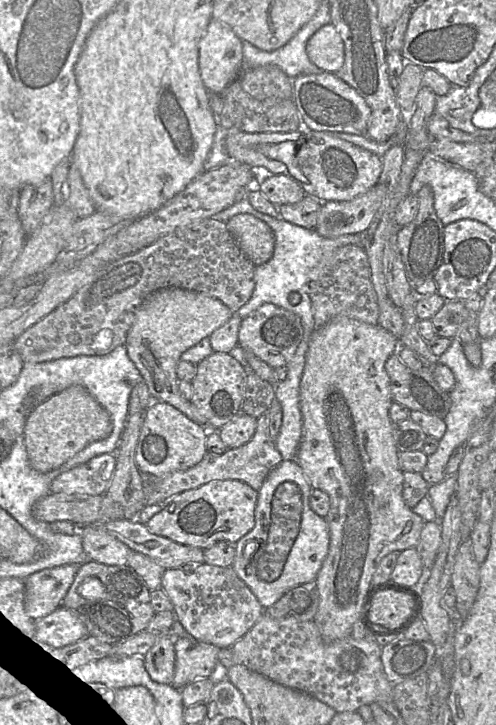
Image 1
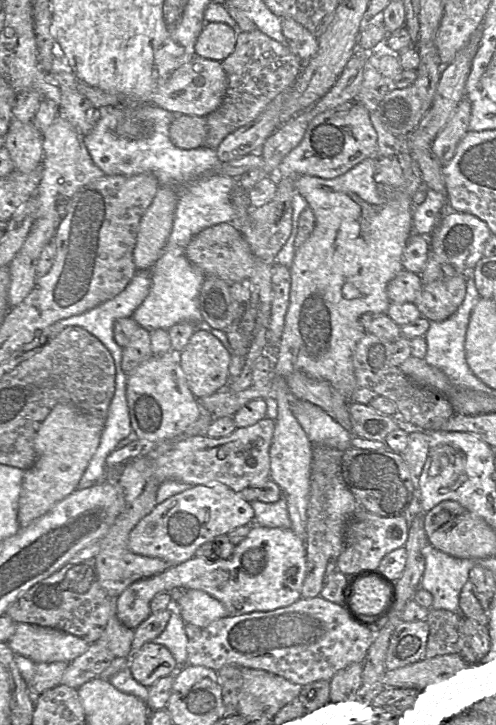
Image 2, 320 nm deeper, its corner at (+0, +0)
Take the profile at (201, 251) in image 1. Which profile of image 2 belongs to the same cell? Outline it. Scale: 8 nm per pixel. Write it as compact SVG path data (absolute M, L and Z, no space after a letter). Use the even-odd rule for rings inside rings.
M219 223L210 226L195 235L186 247L187 259L204 275L214 275L229 285L250 279L256 258L242 236L239 229L233 223Z

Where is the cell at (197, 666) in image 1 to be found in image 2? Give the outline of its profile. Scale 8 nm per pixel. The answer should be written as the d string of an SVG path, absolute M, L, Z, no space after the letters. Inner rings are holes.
M145 643L129 657L129 669L140 684L150 688L159 679L175 676L180 666L171 652L163 645Z

